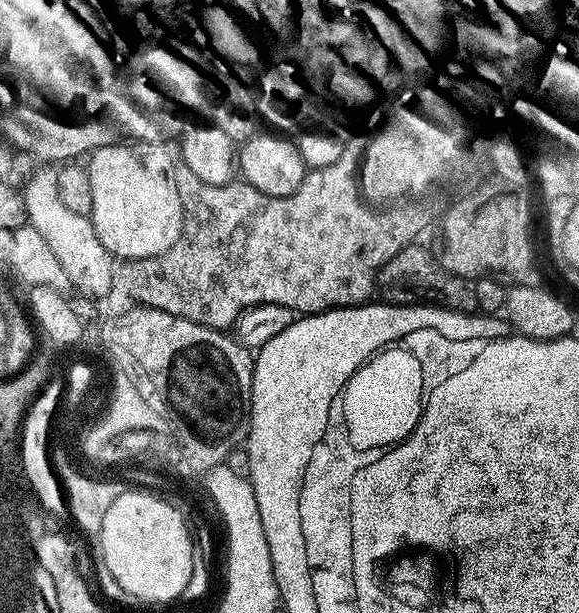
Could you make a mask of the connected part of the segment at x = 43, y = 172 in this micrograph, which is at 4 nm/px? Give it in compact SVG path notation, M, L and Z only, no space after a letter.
M45 164L34 171L31 180L27 181L23 189L28 225L33 226L41 233L43 239L47 240L78 295L85 295L94 300L102 298L115 286L113 281L115 259L99 240L92 221L86 215L69 211L59 201L58 188L57 170L52 165Z

